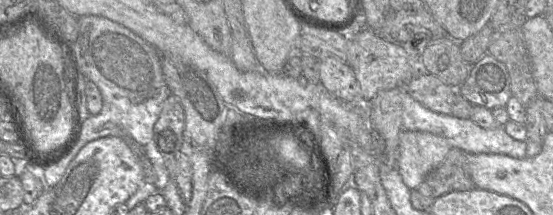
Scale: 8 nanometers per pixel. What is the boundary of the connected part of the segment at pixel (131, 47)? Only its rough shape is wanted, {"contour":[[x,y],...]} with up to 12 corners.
{"contour":[[79,17],[72,48],[102,109],[42,170],[60,181],[85,144],[123,139],[162,191],[153,127],[172,93],[160,52],[104,17]]}

